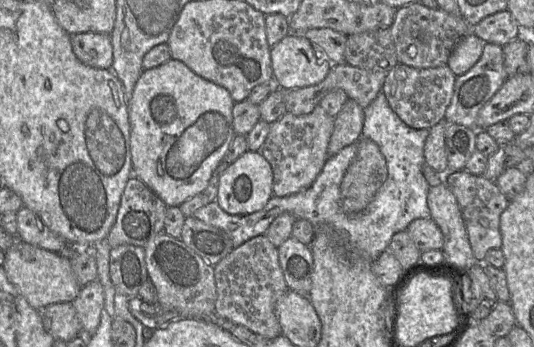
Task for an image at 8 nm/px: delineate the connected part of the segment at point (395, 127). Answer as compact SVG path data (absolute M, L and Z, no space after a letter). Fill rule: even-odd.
M380 92L363 111L362 136L378 145L386 160L388 177L362 212L347 215L339 205L341 182L357 153L355 142L327 158L323 169L308 188L284 197L272 195L266 205L257 212L244 215L228 214L214 200L195 211L191 217L224 231L233 247L237 248L251 238L263 235L276 217L288 213L296 219L308 220L315 231L324 231L348 255L373 263L386 250L394 234L406 230L416 219L431 218L427 205L430 186L422 173L422 166L426 163L424 144L429 129L414 129L405 124L391 109L383 92Z

